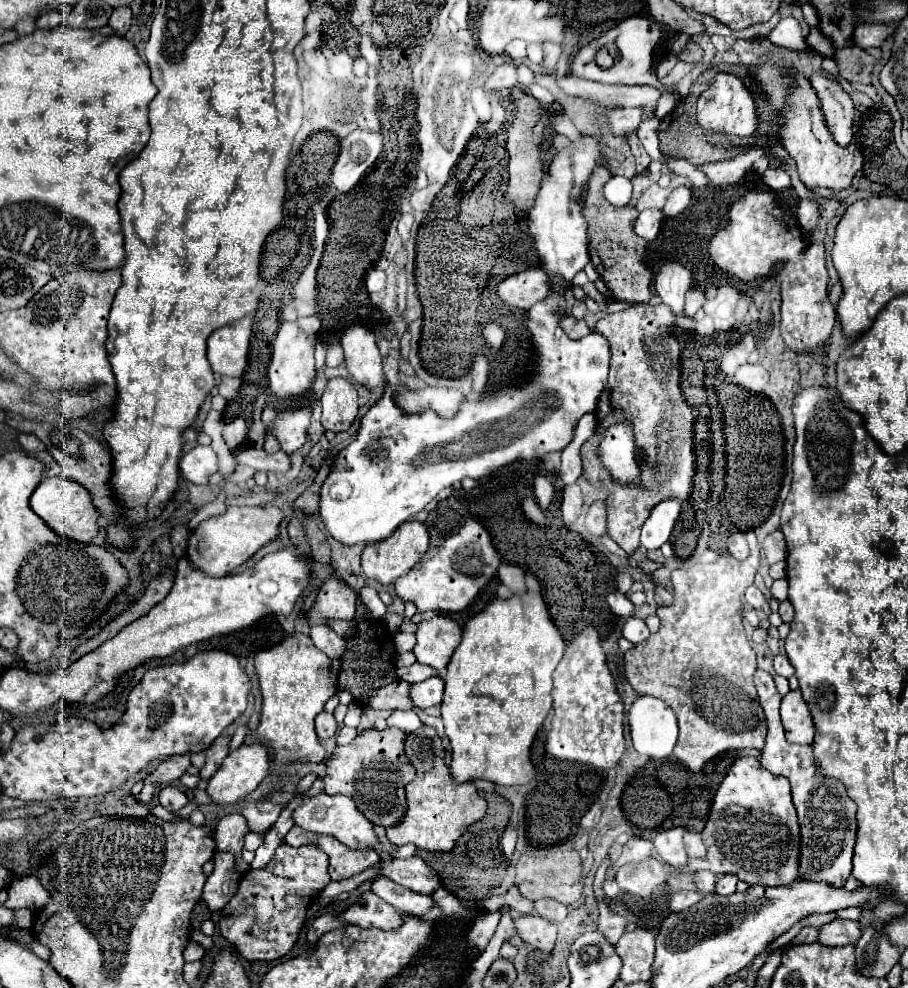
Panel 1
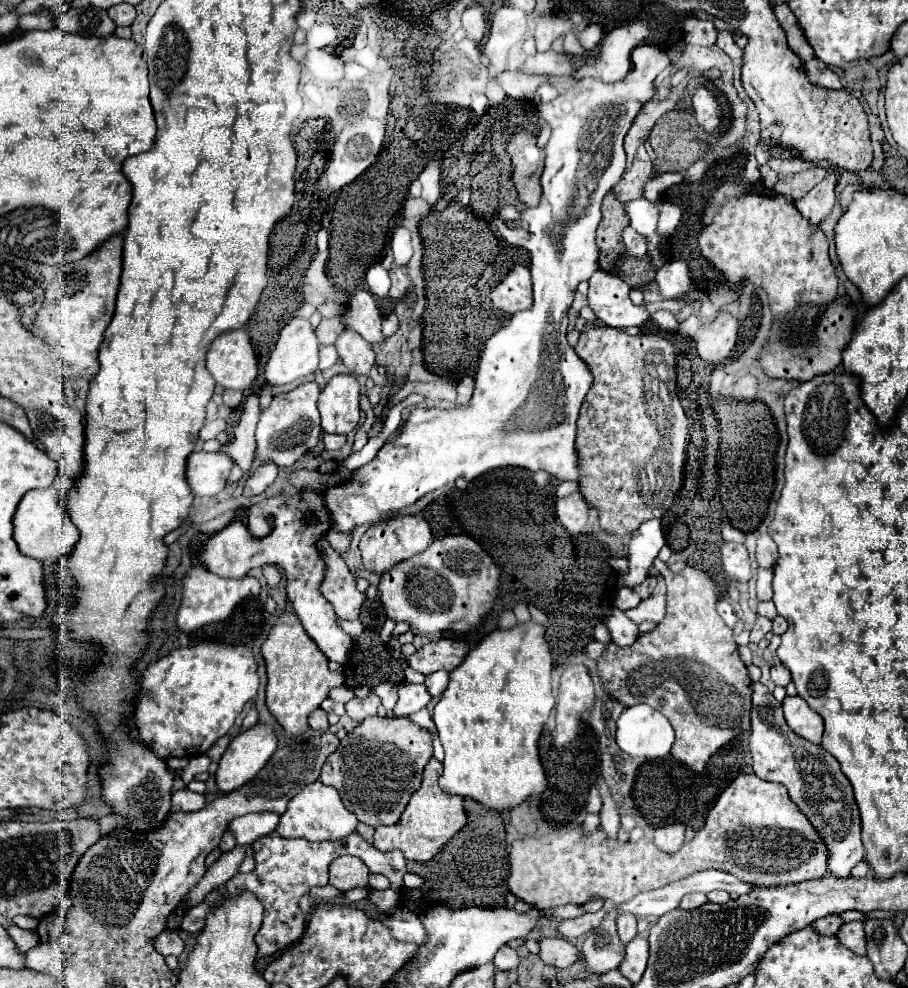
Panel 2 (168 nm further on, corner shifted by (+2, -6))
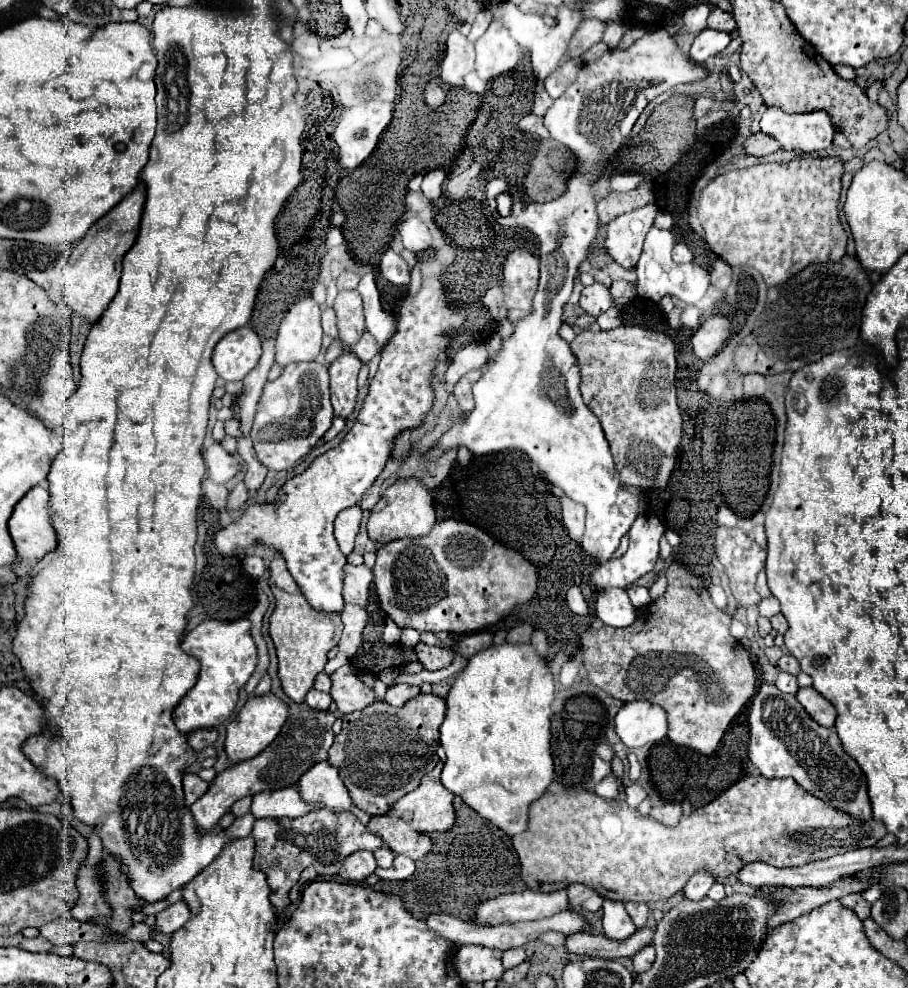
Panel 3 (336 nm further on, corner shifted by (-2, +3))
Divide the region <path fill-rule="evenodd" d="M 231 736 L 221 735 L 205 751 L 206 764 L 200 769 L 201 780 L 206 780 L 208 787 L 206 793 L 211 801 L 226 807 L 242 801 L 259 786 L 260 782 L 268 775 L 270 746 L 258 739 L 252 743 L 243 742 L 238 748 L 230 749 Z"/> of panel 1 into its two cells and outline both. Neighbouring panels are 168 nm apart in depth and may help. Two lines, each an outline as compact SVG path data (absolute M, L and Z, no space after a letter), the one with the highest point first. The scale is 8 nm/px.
M221 735L219 738L216 738L216 741L212 742L209 748L205 751L206 764L199 772L201 780L207 781L214 776L218 767L220 767L220 764L224 761L224 758L226 758L229 751L231 751L230 742L230 735Z
M258 739L252 743L243 742L238 748L229 751L214 776L207 780L208 787L205 791L211 797L211 801L226 807L242 801L248 794L254 792L269 773L269 753L270 746Z

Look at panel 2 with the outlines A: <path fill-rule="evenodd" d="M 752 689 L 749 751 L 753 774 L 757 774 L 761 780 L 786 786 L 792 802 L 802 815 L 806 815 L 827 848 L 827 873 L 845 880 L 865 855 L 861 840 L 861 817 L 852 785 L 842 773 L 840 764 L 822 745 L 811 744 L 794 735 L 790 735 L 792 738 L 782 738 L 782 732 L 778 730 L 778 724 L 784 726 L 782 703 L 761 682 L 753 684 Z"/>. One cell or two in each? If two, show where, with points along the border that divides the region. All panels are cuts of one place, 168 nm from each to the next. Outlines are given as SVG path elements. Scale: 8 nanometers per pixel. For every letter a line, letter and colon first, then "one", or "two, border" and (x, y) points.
A: one

